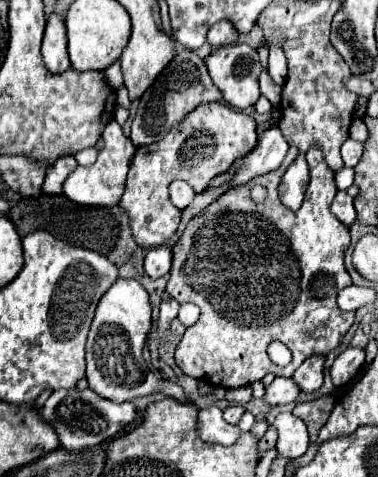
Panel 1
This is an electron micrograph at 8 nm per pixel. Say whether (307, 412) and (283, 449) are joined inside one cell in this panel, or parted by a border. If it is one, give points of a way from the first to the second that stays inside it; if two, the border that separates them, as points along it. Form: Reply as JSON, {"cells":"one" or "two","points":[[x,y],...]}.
{"cells":"two","points":[[292,412],[293,415],[299,417],[299,419],[301,419],[301,421],[303,421],[303,423],[305,423],[305,425],[307,426],[310,442]]}

